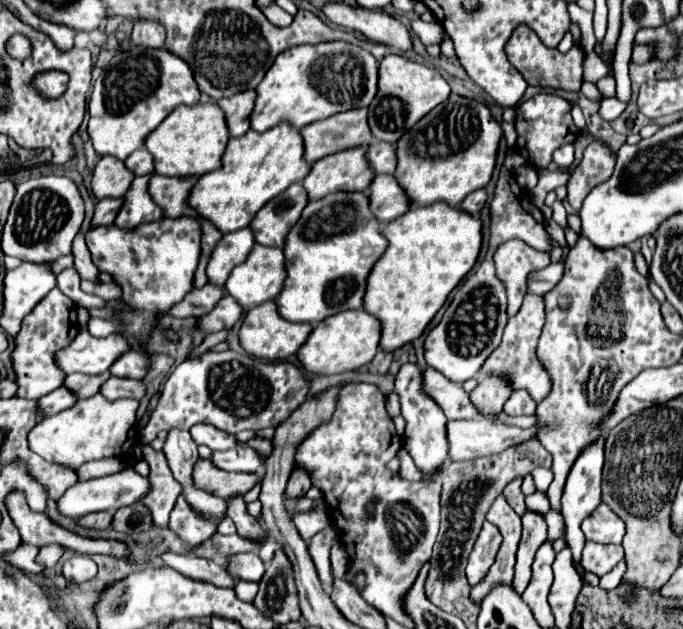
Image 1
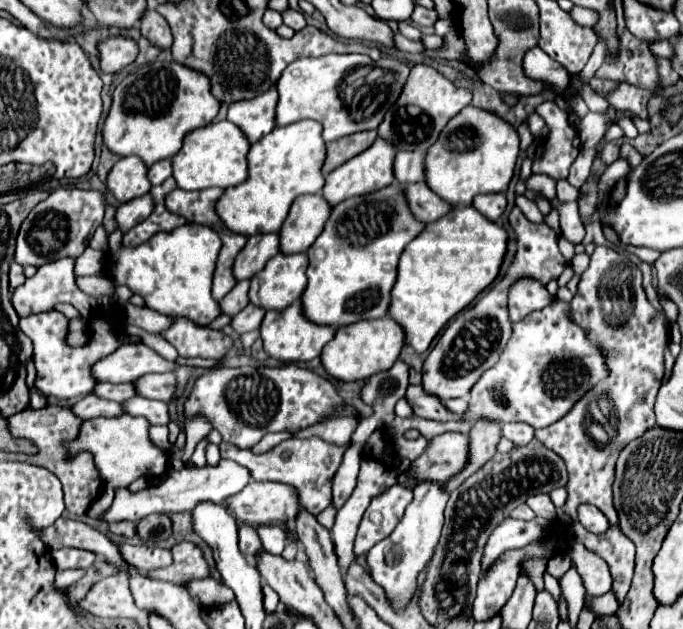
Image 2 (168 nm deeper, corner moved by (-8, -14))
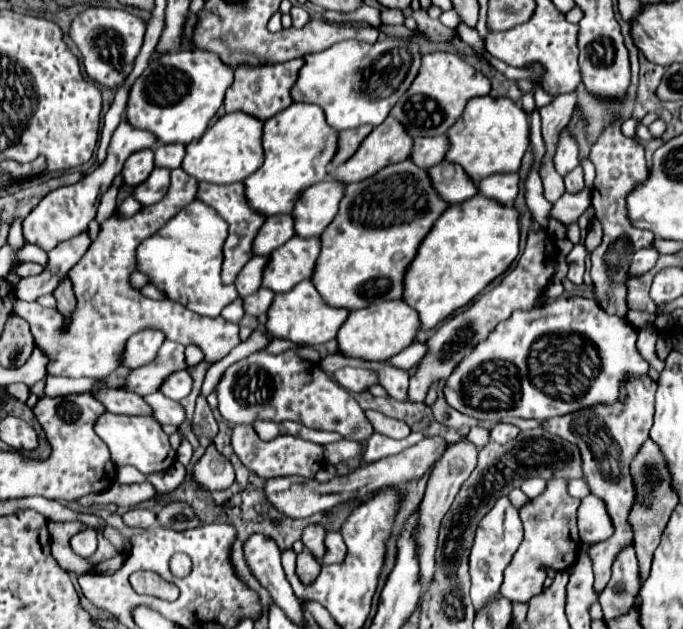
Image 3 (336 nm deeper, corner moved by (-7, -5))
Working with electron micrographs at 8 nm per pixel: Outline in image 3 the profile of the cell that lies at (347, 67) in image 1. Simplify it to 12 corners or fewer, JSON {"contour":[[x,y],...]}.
{"contour":[[341,41],[303,57],[293,101],[335,131],[383,123],[417,41]]}

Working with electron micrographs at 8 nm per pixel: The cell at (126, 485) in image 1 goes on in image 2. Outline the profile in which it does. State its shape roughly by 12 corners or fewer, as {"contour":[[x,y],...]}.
{"contour":[[232,460],[184,466],[132,494],[118,488],[106,522],[226,504],[250,482]]}

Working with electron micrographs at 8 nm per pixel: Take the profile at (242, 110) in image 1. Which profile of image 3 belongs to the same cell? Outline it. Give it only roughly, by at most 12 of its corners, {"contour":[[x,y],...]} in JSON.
{"contour":[[303,59],[239,67],[225,111],[267,121],[291,105]]}

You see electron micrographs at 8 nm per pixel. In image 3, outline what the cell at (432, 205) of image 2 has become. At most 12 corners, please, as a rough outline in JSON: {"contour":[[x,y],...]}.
{"contour":[[455,163],[427,169],[447,203],[477,195],[475,183]]}

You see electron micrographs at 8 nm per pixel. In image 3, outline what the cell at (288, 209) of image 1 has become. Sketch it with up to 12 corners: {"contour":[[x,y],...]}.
{"contour":[[343,185],[305,189],[291,213],[299,237],[319,237],[337,215]]}

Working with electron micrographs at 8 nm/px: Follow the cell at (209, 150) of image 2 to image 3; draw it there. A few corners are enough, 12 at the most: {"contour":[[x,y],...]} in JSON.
{"contour":[[225,113],[187,145],[197,181],[245,181],[263,163],[263,121]]}

